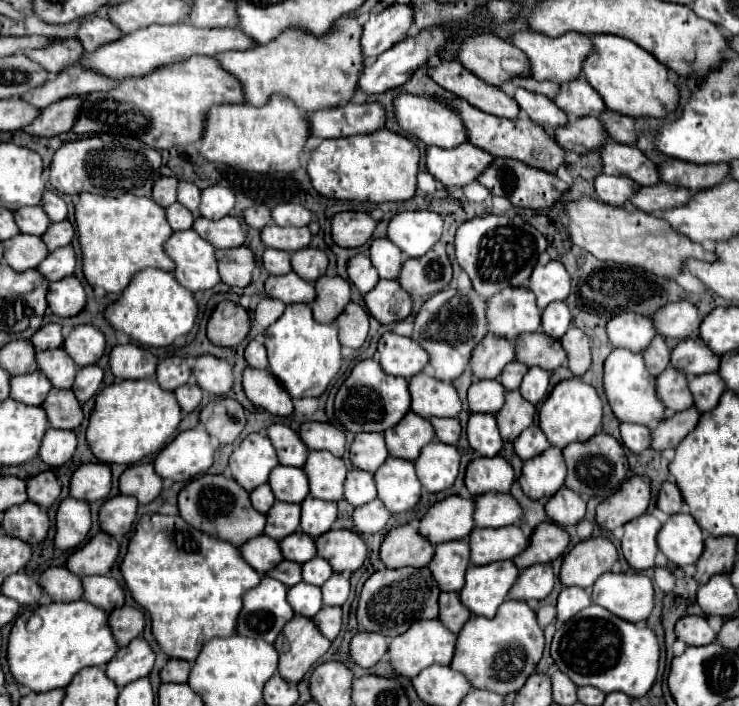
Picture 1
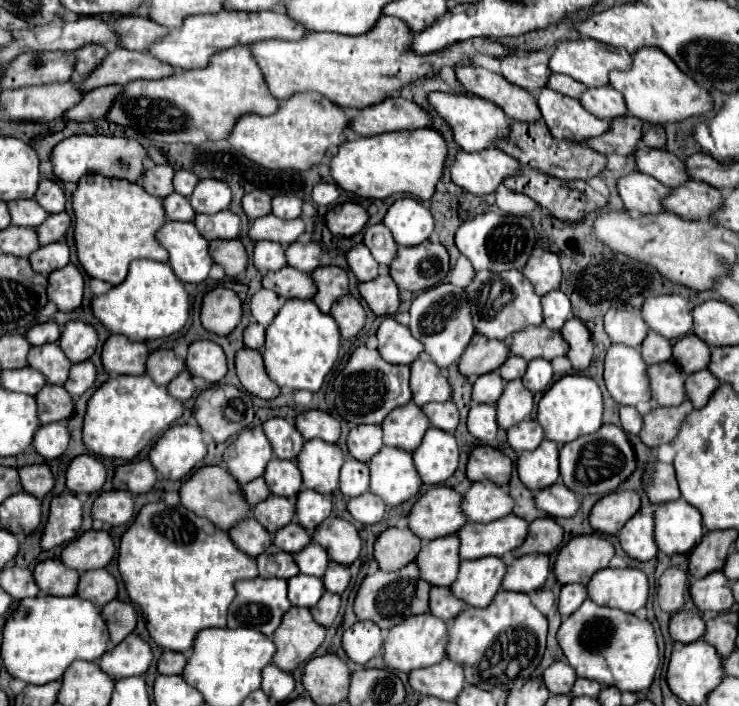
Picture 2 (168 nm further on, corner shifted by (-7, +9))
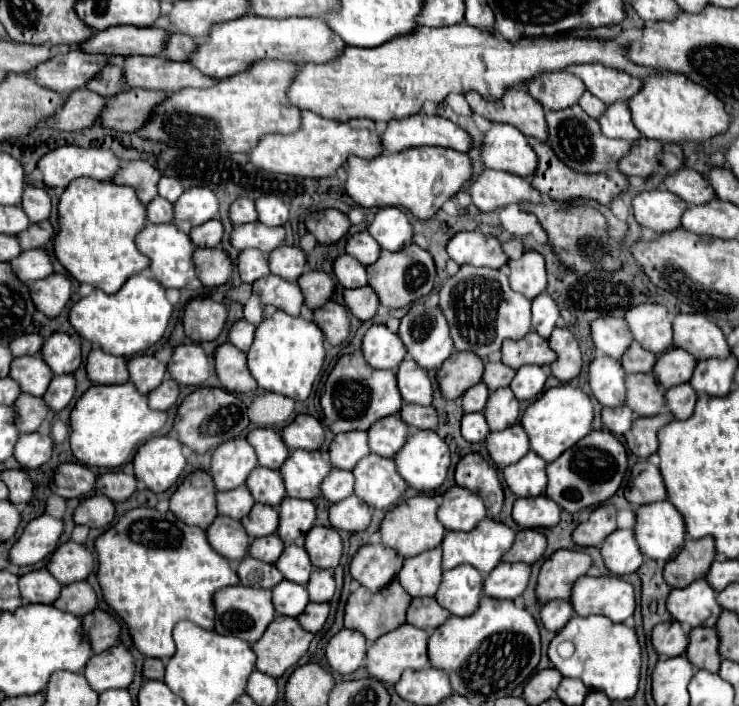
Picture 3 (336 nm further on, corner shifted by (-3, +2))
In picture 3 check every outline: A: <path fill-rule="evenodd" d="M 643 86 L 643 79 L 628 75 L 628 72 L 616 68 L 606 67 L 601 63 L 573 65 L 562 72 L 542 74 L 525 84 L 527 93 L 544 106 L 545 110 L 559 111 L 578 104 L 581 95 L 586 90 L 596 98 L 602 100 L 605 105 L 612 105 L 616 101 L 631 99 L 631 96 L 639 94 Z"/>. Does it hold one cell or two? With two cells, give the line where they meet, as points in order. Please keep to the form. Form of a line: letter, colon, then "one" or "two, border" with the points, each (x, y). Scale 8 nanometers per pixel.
A: two, border (566, 71), (574, 73), (587, 89)

